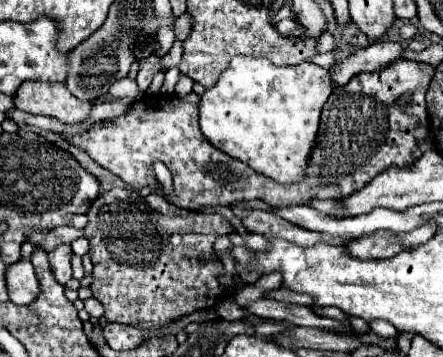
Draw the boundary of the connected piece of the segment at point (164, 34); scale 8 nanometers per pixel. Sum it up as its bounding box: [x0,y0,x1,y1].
[155,22,175,56]

